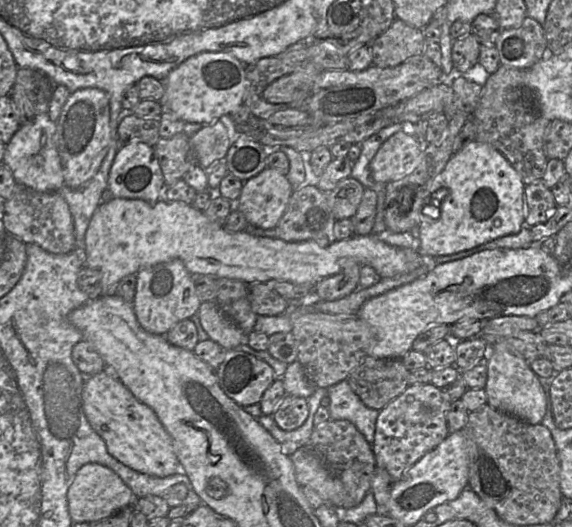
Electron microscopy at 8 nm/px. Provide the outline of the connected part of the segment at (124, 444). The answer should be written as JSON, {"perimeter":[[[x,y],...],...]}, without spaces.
{"perimeter":[[[106,368],[98,374],[86,376],[82,391],[82,404],[90,425],[104,440],[108,453],[115,459],[137,472],[159,478],[182,472],[172,439],[155,412],[149,406],[138,401],[109,369]]]}

